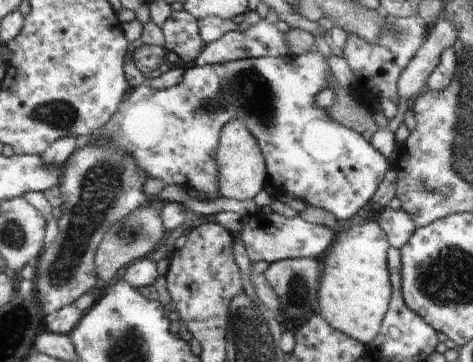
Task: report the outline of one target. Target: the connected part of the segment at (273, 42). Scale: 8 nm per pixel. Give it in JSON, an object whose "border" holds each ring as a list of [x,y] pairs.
{"border":[[[262,19],[246,31],[237,29],[217,41],[204,43],[195,63],[202,67],[245,58],[283,57],[288,53],[285,34],[275,24]]]}

